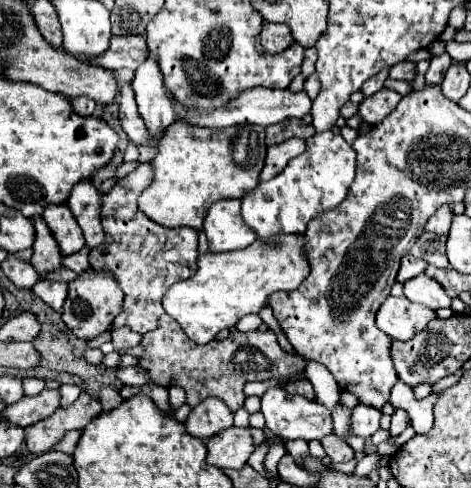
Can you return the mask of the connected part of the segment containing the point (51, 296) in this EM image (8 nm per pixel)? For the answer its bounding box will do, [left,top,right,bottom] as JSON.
[33,280,67,310]

